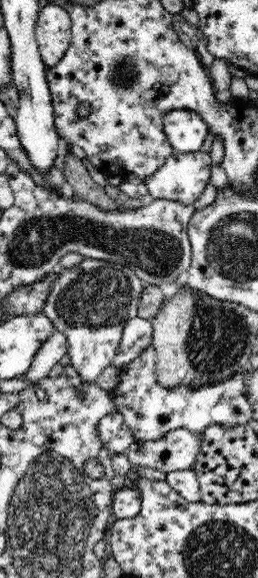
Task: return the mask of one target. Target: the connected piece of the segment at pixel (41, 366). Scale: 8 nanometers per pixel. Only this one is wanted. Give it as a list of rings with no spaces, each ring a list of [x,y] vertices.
[[[54,330],[49,340],[37,350],[29,370],[20,378],[39,381],[42,378],[49,377],[51,369],[67,352],[68,344],[65,334]]]

